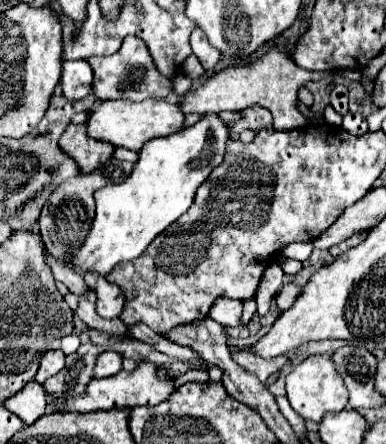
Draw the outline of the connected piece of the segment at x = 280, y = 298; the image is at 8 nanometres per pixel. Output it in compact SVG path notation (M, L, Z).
M286 283L282 289L280 289L280 293L276 295L276 303L278 303L278 307L280 307L280 311L286 311L286 309L290 309L292 305L294 305L294 301L298 299L298 295L300 295L300 285L298 283Z

